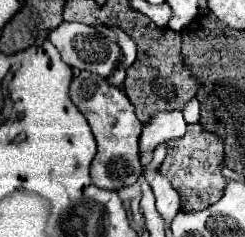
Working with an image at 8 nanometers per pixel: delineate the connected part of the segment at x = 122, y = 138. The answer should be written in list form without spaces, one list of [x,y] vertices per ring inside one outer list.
[[[82,71],[78,77],[72,79],[70,99],[90,123],[98,143],[98,153],[90,167],[92,183],[108,191],[118,191],[120,187],[132,185],[144,173],[144,167],[140,163],[140,149],[138,149],[142,123],[136,119],[130,99],[120,89],[108,85],[106,79],[102,79],[100,75],[92,75],[88,71]]]

